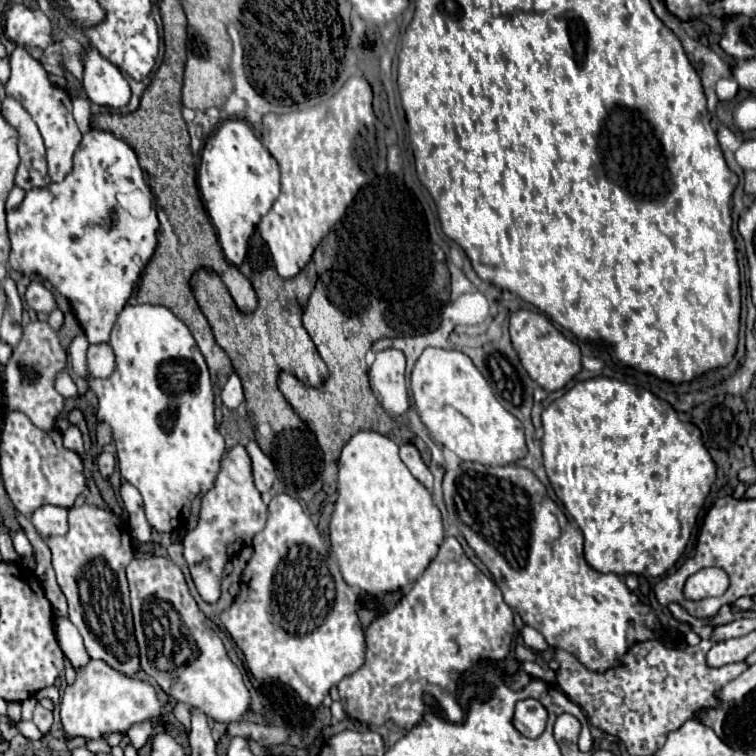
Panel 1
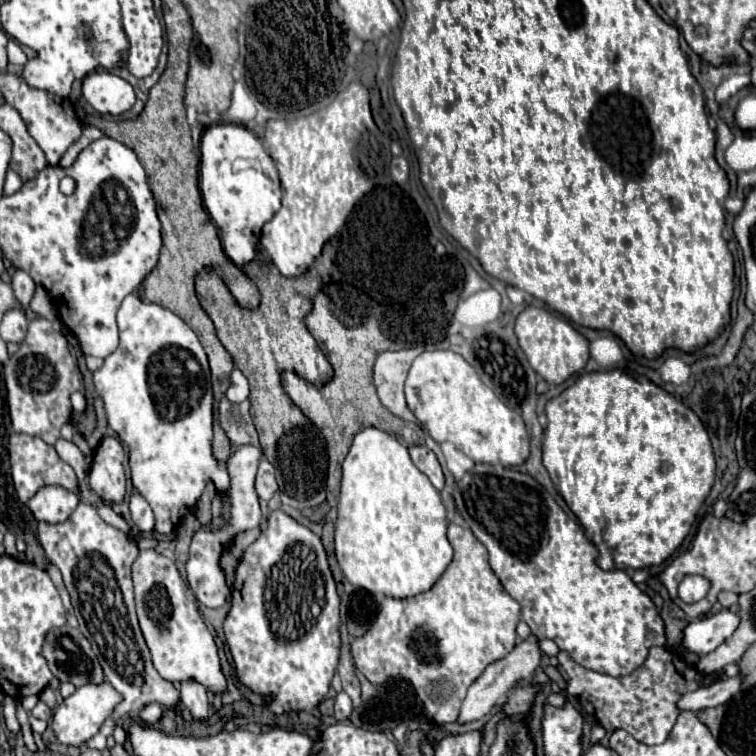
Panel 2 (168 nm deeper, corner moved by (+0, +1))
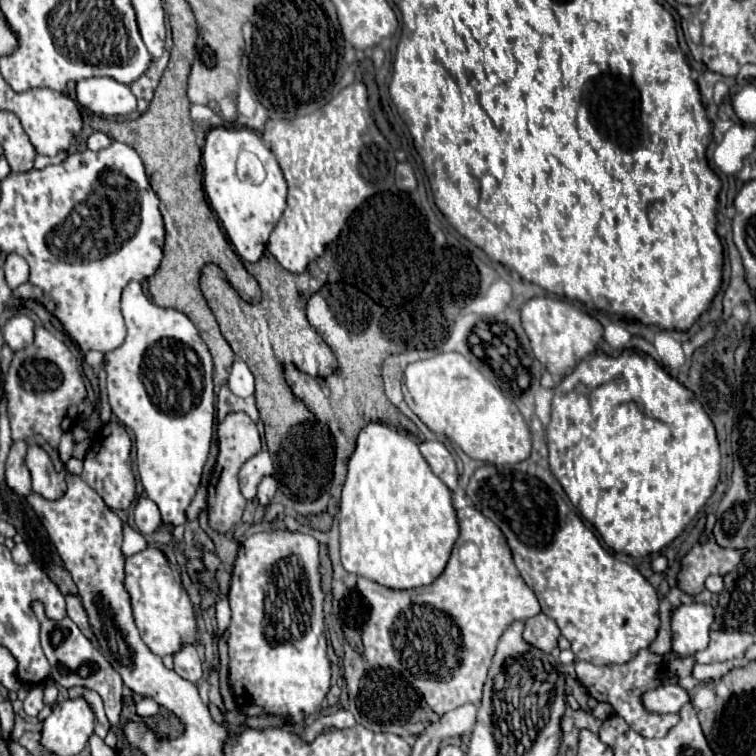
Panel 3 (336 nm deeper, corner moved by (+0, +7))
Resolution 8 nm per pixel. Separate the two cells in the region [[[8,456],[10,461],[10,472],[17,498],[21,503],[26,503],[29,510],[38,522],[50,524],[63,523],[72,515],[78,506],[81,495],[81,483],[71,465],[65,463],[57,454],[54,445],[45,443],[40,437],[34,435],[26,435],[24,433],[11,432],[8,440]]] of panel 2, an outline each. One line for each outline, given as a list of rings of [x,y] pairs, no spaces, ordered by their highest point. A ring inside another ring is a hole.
[[[11,432],[8,440],[8,456],[13,485],[21,503],[27,504],[39,491],[39,488],[45,486],[58,485],[71,493],[76,493],[77,496],[81,495],[82,481],[78,479],[71,465],[59,457],[54,445],[45,443],[40,437]]]
[[[55,485],[39,488],[26,505],[38,522],[56,524],[68,519],[79,502],[80,499],[76,493]]]

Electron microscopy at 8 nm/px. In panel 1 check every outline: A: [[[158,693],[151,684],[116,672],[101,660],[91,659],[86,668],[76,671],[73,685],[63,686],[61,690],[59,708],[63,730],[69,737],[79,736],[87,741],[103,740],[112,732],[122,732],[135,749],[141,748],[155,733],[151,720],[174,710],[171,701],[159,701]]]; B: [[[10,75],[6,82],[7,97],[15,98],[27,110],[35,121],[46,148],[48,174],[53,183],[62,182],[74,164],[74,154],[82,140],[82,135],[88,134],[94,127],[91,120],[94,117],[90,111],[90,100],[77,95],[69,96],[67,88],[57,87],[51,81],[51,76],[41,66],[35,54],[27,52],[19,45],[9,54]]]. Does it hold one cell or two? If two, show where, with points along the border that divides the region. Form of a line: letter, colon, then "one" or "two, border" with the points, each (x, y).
A: two, border (150, 721), (143, 719), (135, 722), (124, 733)
B: two, border (73, 96), (71, 99), (71, 113), (78, 130), (82, 134)

